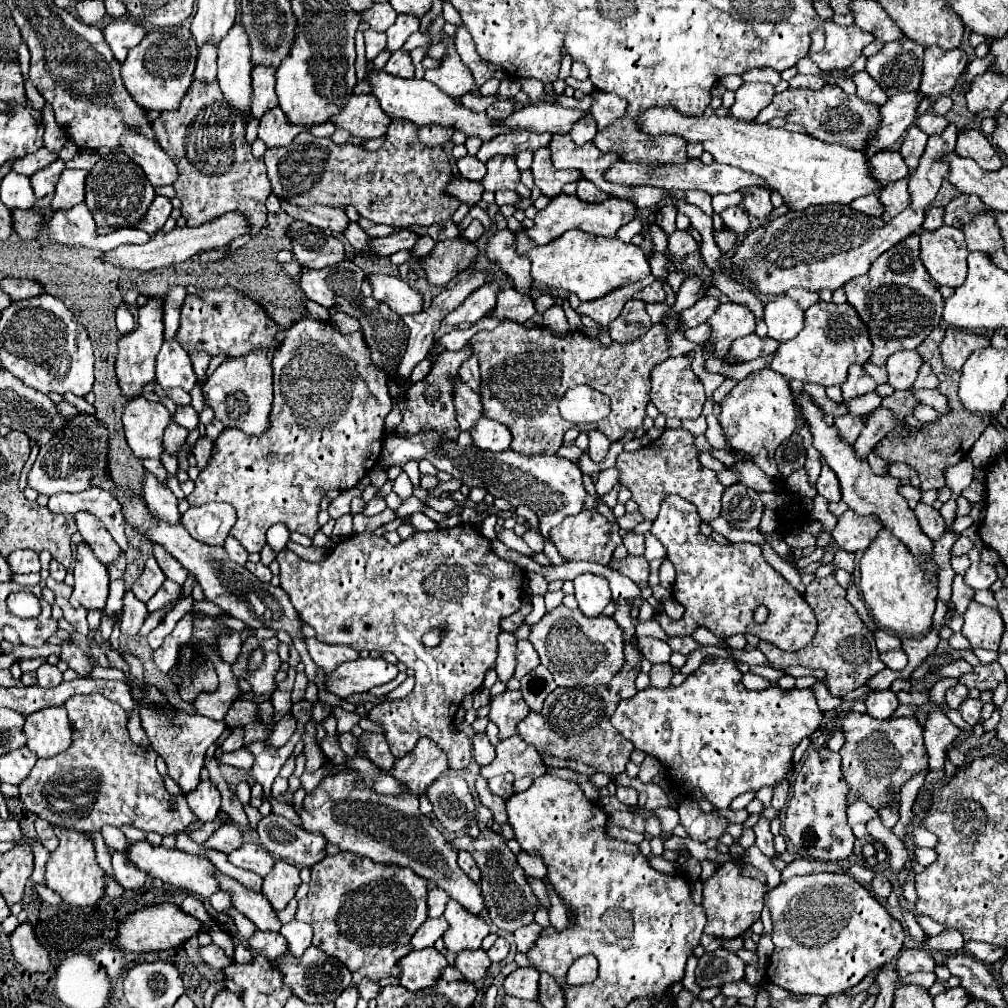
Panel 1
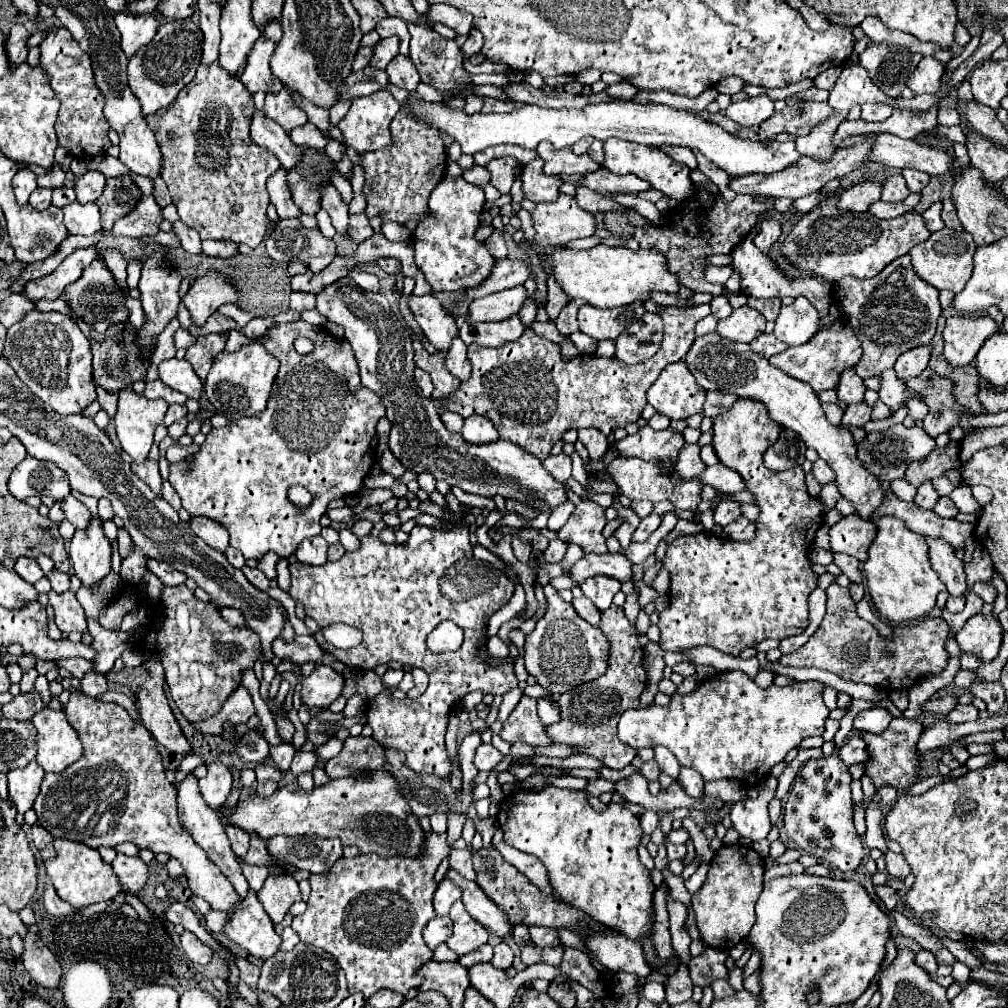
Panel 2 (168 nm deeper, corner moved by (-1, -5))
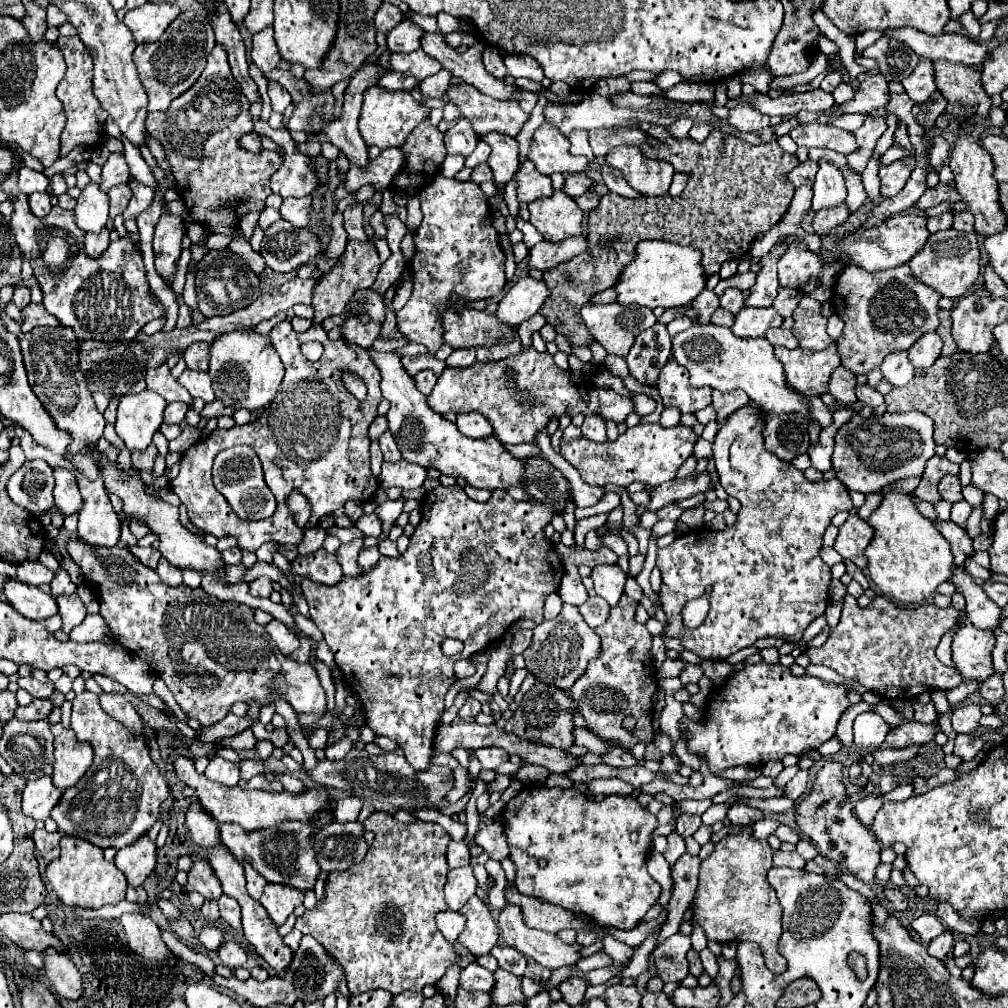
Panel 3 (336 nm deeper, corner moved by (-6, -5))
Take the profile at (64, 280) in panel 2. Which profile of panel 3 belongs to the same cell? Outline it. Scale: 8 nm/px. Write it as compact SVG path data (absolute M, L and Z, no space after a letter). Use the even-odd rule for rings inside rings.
M104 226L98 234L92 234L92 232L86 234L86 246L84 246L84 250L86 250L86 254L88 254L90 258L100 256L100 254L108 248L108 244L110 244L108 234L110 234L110 230L108 230L106 226Z

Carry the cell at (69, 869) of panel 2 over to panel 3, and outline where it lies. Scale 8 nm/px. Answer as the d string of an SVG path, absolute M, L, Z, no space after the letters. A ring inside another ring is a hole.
M62 836L60 848L60 858L52 860L46 868L46 878L62 904L72 908L102 908L106 904L118 904L124 900L128 888L126 876L116 868L114 862L104 860L102 848L72 836Z

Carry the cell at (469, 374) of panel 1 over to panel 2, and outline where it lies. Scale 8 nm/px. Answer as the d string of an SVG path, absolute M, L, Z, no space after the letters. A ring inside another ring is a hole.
M457 336L449 348L447 354L447 368L459 376L461 380L467 380L471 376L471 362L467 358L467 346L463 344L463 340Z

